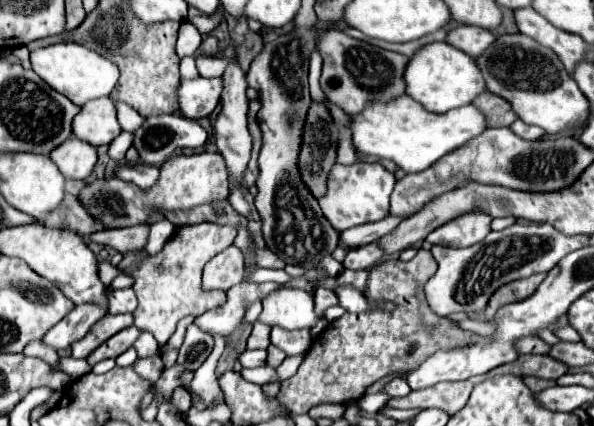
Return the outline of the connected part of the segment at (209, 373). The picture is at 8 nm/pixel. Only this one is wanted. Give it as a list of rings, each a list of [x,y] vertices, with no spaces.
[[[214,336],[214,340],[216,340],[216,346],[214,346],[212,354],[194,372],[194,380],[190,382],[190,390],[204,400],[206,408],[210,408],[216,400],[222,400],[222,392],[220,392],[218,378],[216,378],[216,364],[218,364],[224,348],[226,348],[226,340],[220,336]]]

